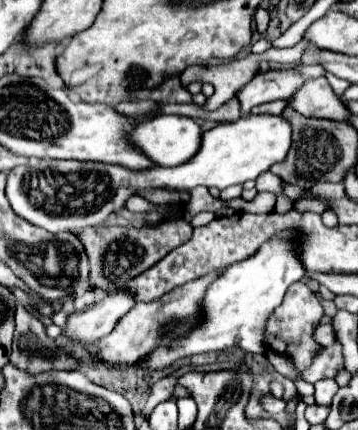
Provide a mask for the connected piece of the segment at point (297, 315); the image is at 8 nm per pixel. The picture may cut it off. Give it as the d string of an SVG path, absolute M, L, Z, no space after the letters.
M301 281L293 283L285 293L283 303L271 313L271 317L265 325L265 339L263 339L265 349L277 351L277 353L289 357L293 367L299 373L305 371L313 363L317 353L321 353L321 345L313 339L313 333L315 333L321 317L323 317L323 307L321 307L321 301L317 299L315 291Z

